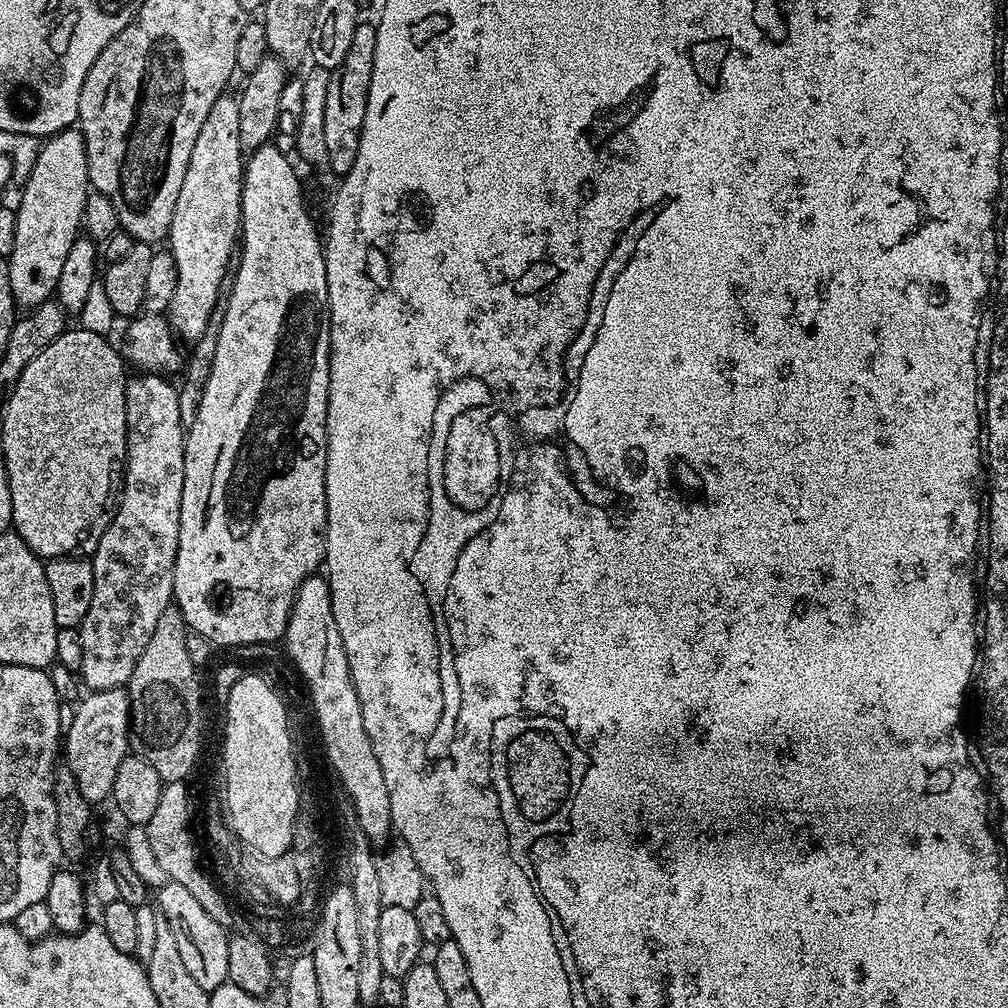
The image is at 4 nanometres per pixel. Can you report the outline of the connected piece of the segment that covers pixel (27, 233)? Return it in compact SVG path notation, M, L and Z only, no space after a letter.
M79 127L55 132L41 143L34 170L30 178L23 181L22 188L20 206L15 209L18 234L14 234L14 250L7 258L10 290L21 309L31 310L53 299L66 254L82 232L90 185L84 133Z

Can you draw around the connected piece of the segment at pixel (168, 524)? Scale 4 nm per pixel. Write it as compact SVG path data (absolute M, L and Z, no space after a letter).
M136 374L124 386L126 398L126 422L128 423L128 458L122 473L122 487L118 492L116 511L112 514L112 524L106 526L102 538L98 542L95 552L90 559L94 570L94 598L90 598L90 610L86 610L86 618L78 629L82 638L82 666L78 676L85 689L101 692L111 688L124 688L128 683L130 674L134 674L134 666L138 666L138 658L146 650L146 642L150 642L150 634L154 634L154 626L161 616L173 603L172 583L174 582L174 566L178 554L178 526L180 525L180 511L182 510L182 478L184 477L184 438L186 425L182 423L182 414L178 414L178 398L180 397L177 385L163 375Z

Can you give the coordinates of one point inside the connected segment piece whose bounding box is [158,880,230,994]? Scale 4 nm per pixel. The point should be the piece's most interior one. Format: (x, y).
(203, 944)

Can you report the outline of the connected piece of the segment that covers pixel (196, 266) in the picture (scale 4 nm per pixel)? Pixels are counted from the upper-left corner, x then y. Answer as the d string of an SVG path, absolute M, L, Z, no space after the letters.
M231 94L220 96L218 102L210 106L210 114L206 114L202 130L198 130L194 150L190 150L186 178L182 178L182 190L178 190L178 202L174 202L166 248L171 252L178 270L178 286L174 286L174 298L166 319L181 341L195 342L202 338L210 322L210 314L222 299L220 287L223 284L225 287L238 248L238 237L242 232L240 203L246 167L246 153L238 134L241 130L237 97Z

